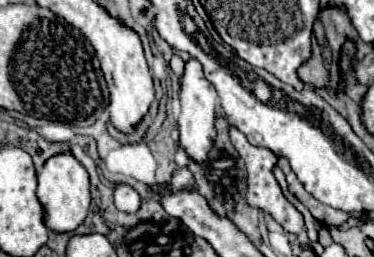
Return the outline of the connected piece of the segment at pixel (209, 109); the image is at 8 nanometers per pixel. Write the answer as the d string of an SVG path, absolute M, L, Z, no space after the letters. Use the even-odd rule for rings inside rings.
M190 59L184 65L184 75L180 79L182 91L180 91L180 115L178 115L178 131L180 131L180 143L188 157L194 161L202 163L206 161L208 151L212 149L216 129L214 129L214 119L216 119L216 91L210 81L206 81L202 73L202 63L198 59Z

